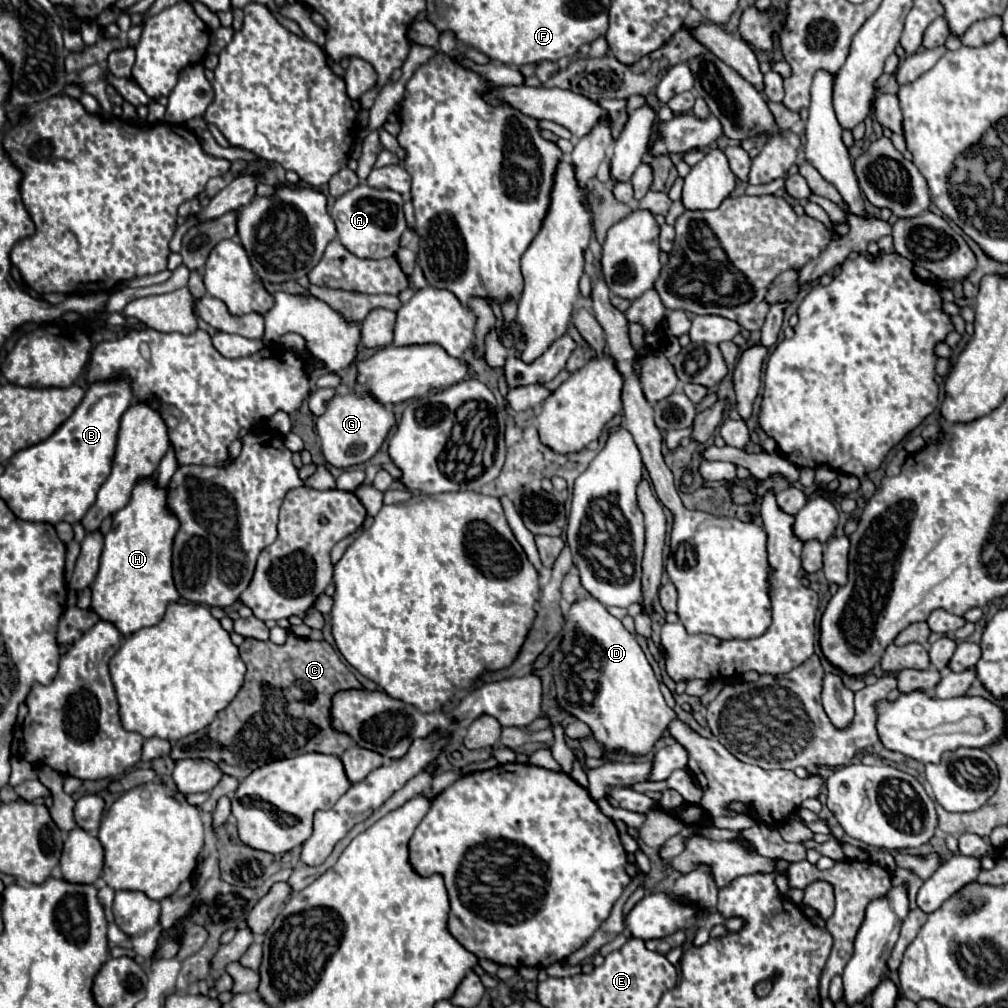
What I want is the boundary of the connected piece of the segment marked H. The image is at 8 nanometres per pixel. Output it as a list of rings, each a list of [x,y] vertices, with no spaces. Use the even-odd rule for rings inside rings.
[[[155,476],[139,480],[133,488],[129,504],[113,514],[113,526],[105,536],[101,566],[91,586],[93,590],[91,608],[99,614],[101,620],[113,622],[123,636],[129,636],[145,626],[155,626],[163,618],[167,604],[179,600],[171,576],[171,546],[179,528],[179,520],[177,516],[173,516],[173,512],[169,512],[169,502],[165,500],[165,496],[167,488],[161,488]]]

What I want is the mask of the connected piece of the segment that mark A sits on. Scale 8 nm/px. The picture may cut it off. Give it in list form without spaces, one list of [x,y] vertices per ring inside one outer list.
[[[359,184],[337,198],[331,216],[337,224],[337,240],[359,258],[387,258],[399,250],[399,238],[405,232],[403,198],[393,190],[377,190]]]

